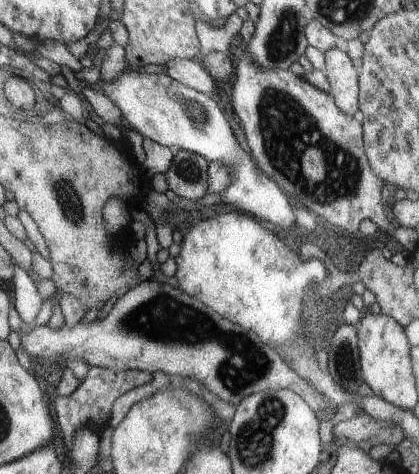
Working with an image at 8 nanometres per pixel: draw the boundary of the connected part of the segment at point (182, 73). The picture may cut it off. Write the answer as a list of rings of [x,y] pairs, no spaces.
[[[174,58],[165,64],[164,72],[202,94],[210,94],[215,89],[214,78],[197,59]]]

